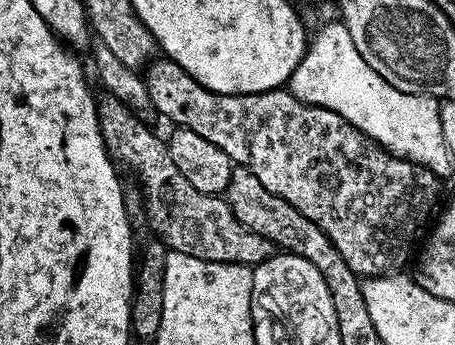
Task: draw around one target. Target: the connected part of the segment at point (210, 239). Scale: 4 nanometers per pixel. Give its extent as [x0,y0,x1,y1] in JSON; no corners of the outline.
[96,94,276,266]

